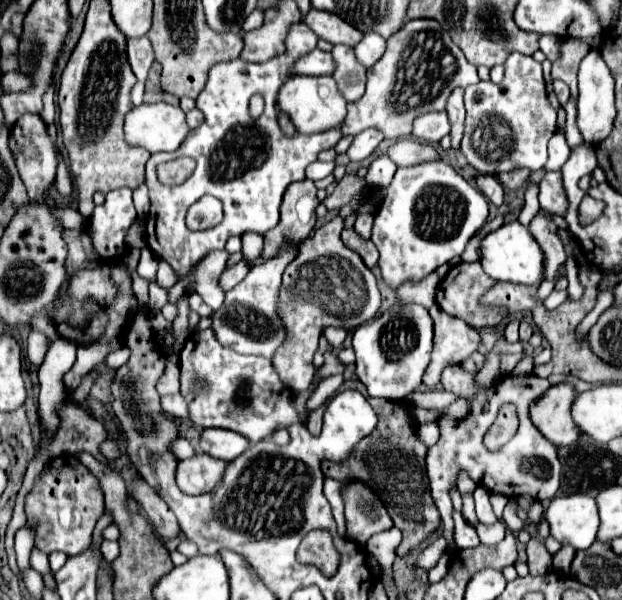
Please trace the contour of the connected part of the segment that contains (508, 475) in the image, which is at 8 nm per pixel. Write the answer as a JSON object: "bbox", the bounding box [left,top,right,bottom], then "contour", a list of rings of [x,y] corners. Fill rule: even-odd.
{"bbox":[426,364,560,552],"contour":[[[462,364],[446,366],[444,374],[440,378],[442,388],[446,392],[456,394],[458,398],[466,398],[470,404],[470,412],[462,420],[448,420],[440,416],[436,420],[440,428],[440,440],[438,444],[426,454],[426,474],[430,480],[430,492],[434,506],[440,512],[442,524],[444,524],[444,538],[448,538],[448,552],[456,548],[454,542],[454,520],[452,520],[452,500],[450,490],[456,486],[458,474],[466,472],[468,478],[472,478],[478,486],[486,488],[494,494],[504,494],[508,498],[528,494],[538,502],[554,498],[556,490],[560,488],[560,462],[556,454],[556,446],[550,444],[530,422],[528,418],[528,406],[536,402],[548,388],[550,382],[540,376],[504,376],[492,386],[480,386],[476,382],[476,374],[462,368]],[[502,404],[514,404],[518,412],[518,432],[516,436],[498,452],[490,452],[484,448],[482,438],[486,430],[490,428],[492,414],[498,414],[498,408]]]}

